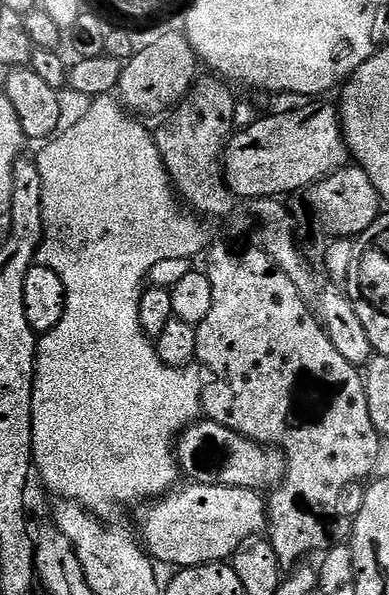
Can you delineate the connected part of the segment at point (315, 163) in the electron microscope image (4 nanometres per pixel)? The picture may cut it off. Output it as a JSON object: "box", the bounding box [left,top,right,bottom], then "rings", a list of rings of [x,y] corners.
{"box":[223,103,351,201],"rings":[[[325,103],[322,107],[305,107],[302,111],[285,111],[282,115],[269,115],[266,119],[257,119],[250,125],[246,131],[238,130],[236,134],[230,138],[229,145],[225,149],[223,156],[223,178],[225,184],[229,186],[229,190],[233,192],[238,200],[246,199],[252,201],[254,199],[268,199],[270,197],[289,197],[292,191],[301,191],[304,187],[312,188],[320,179],[326,179],[331,173],[335,173],[340,167],[346,166],[350,162],[351,156],[349,147],[345,143],[345,134],[341,132],[341,117],[336,106],[333,107],[329,103]]]}

